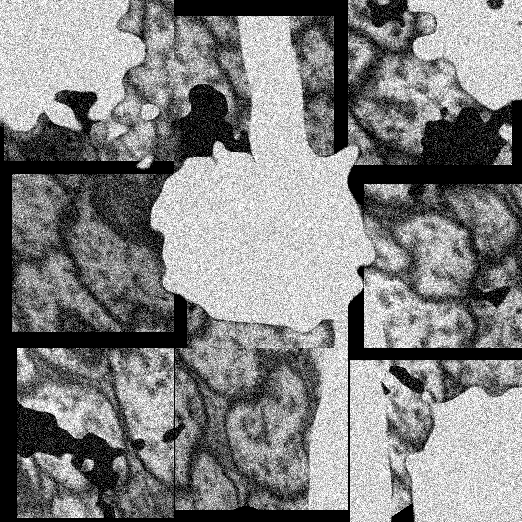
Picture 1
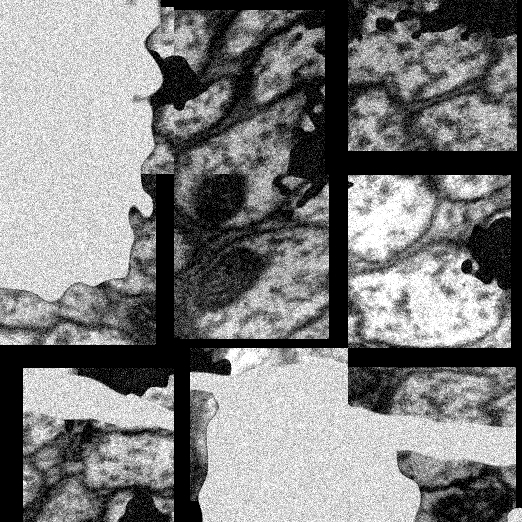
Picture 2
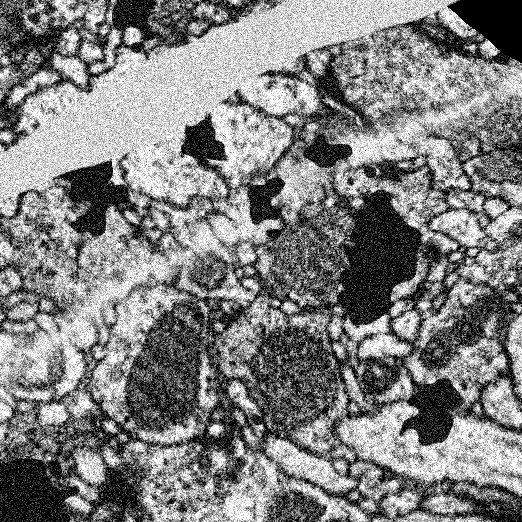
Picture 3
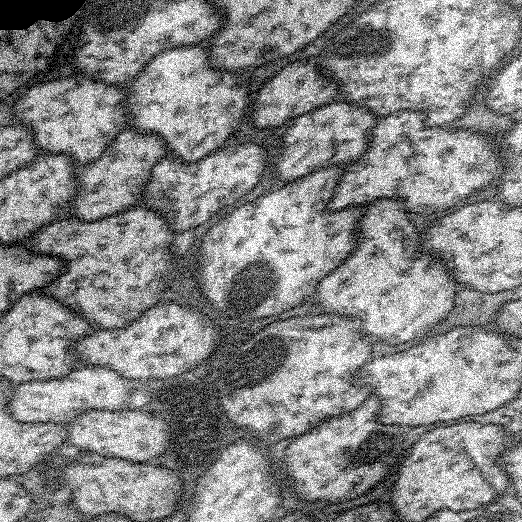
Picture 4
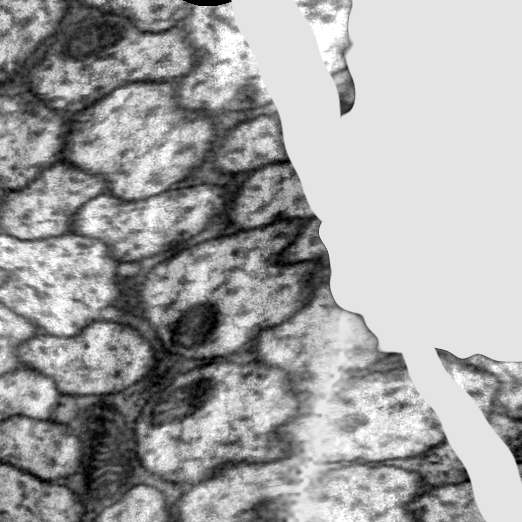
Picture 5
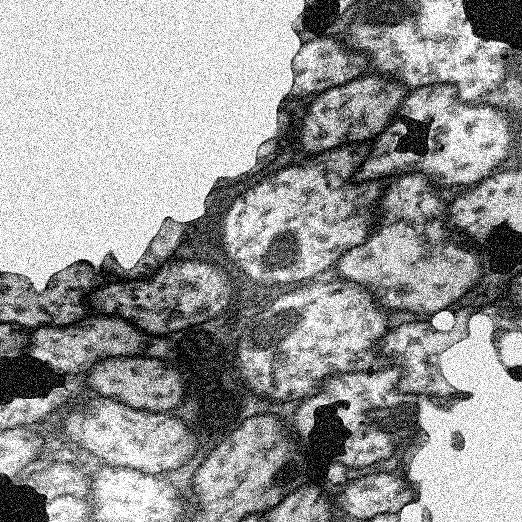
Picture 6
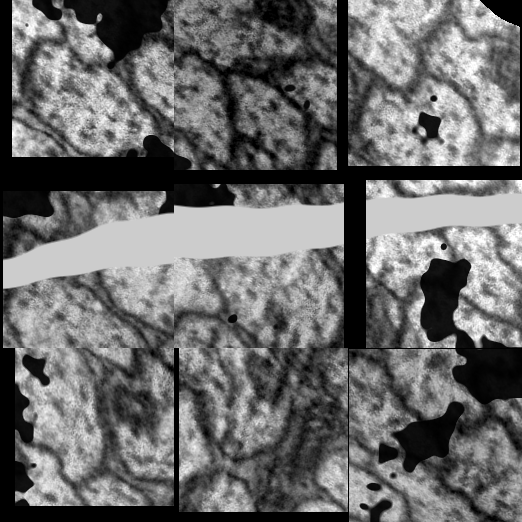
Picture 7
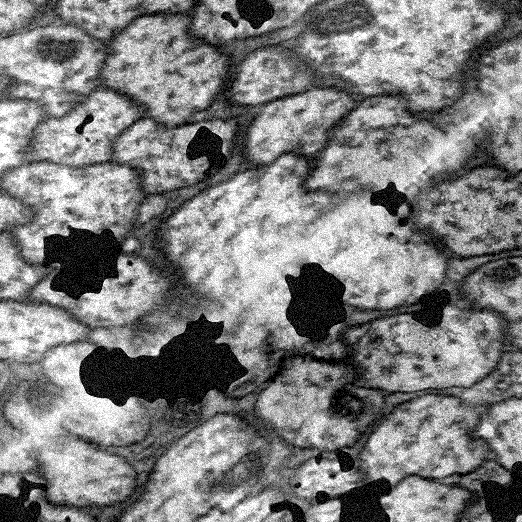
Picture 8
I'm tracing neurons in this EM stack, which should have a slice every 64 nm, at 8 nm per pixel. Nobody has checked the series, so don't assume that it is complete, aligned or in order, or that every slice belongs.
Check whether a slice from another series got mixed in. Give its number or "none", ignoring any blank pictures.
3

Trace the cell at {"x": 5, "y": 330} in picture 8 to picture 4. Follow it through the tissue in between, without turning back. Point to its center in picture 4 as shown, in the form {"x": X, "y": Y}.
{"x": 84, "y": 390}

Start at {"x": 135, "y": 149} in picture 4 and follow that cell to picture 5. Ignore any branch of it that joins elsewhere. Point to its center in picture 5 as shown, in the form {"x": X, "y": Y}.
{"x": 38, "y": 214}

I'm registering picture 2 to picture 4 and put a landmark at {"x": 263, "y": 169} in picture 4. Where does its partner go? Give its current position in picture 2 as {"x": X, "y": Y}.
{"x": 220, "y": 107}

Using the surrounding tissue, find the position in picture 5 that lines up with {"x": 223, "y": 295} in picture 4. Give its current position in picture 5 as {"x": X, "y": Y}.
{"x": 175, "y": 327}

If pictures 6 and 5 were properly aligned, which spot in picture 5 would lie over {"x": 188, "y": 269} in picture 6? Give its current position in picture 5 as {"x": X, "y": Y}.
{"x": 101, "y": 329}

